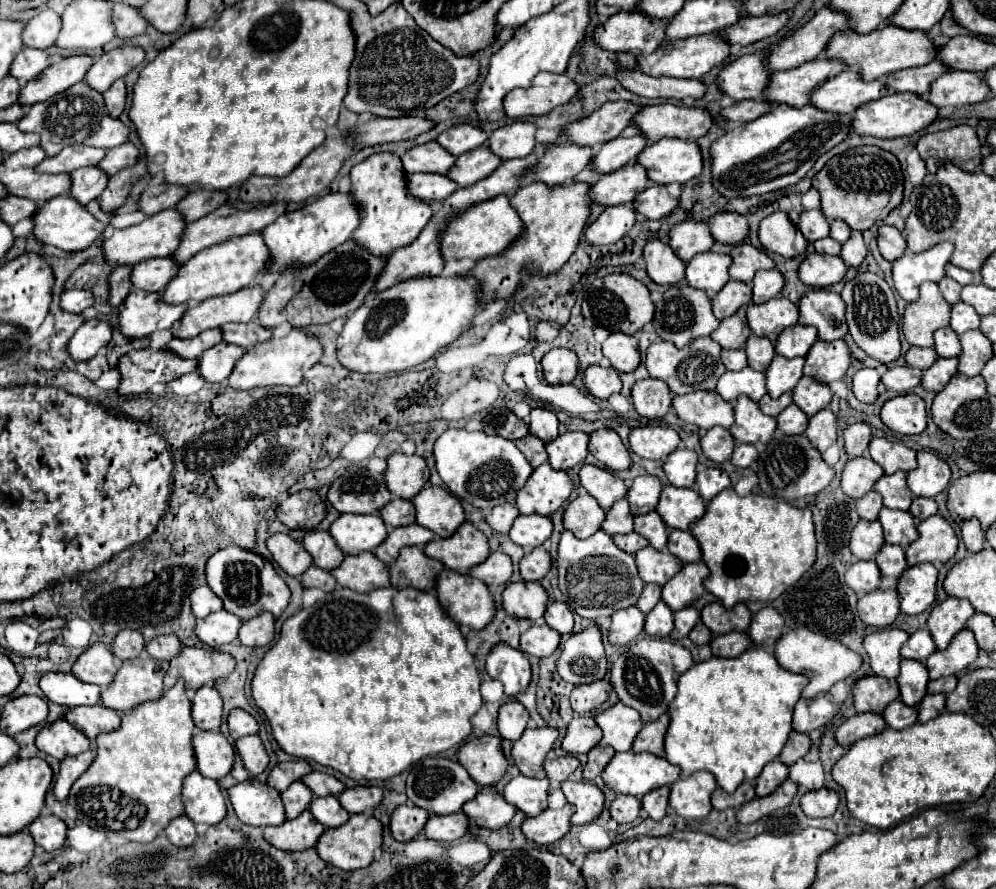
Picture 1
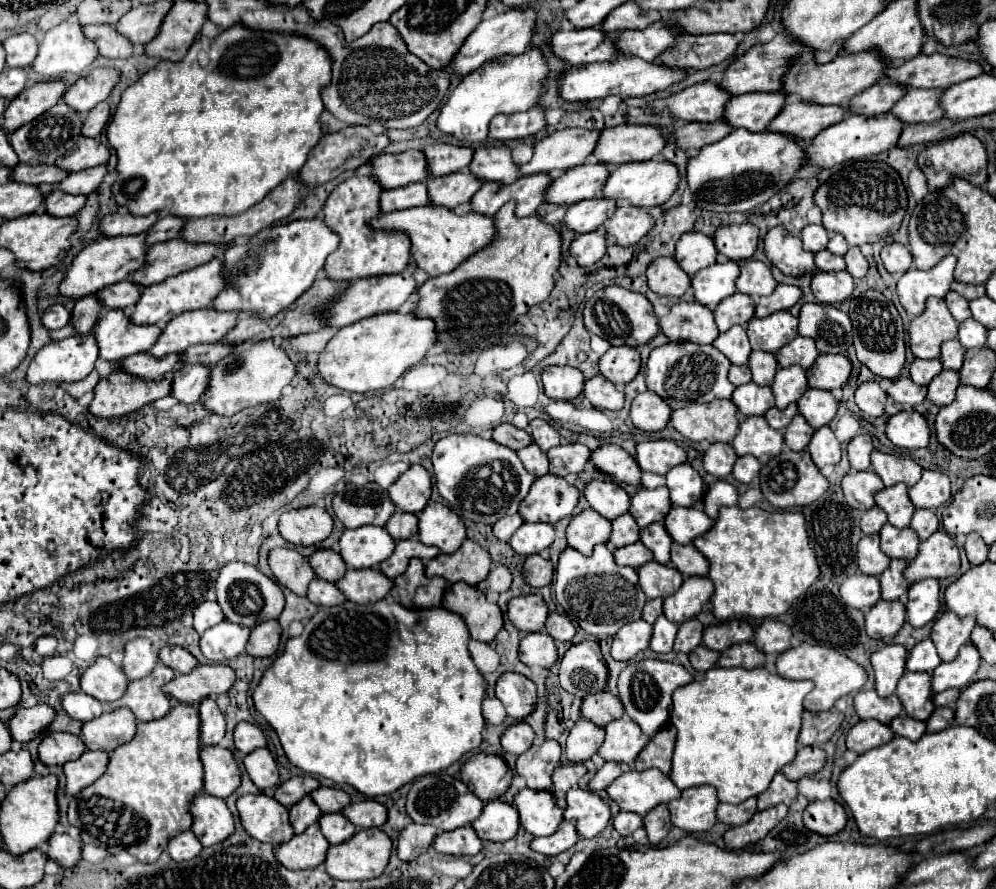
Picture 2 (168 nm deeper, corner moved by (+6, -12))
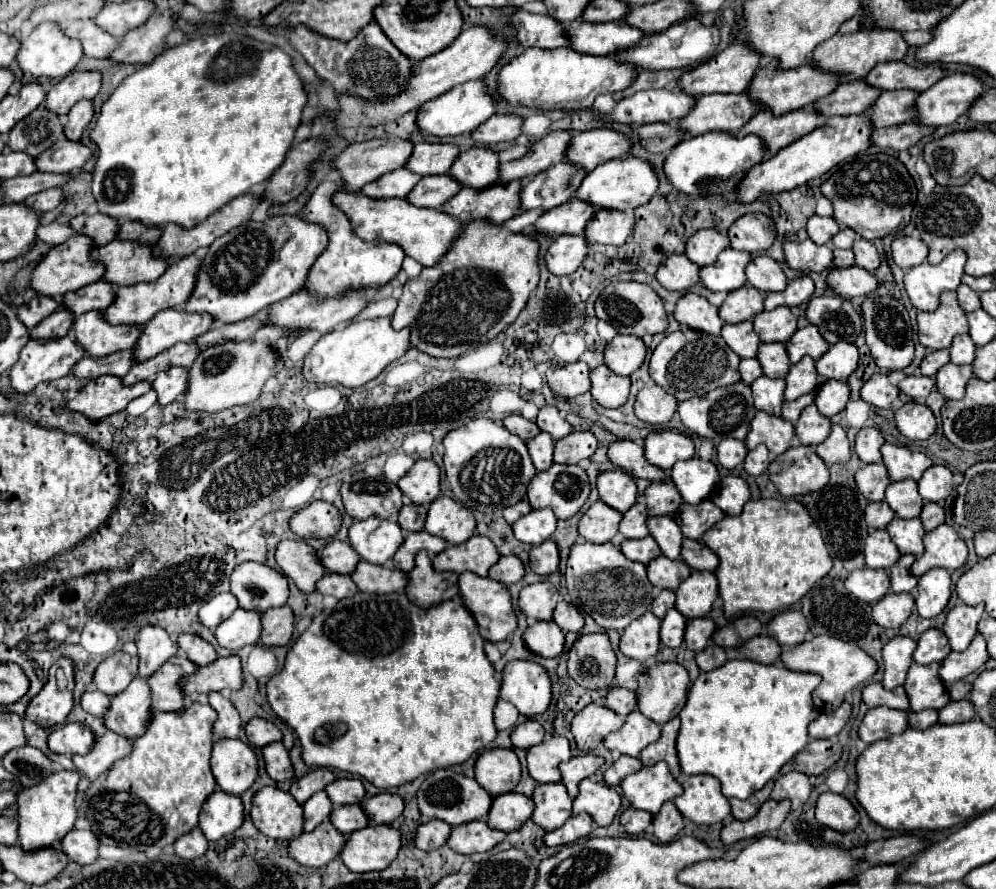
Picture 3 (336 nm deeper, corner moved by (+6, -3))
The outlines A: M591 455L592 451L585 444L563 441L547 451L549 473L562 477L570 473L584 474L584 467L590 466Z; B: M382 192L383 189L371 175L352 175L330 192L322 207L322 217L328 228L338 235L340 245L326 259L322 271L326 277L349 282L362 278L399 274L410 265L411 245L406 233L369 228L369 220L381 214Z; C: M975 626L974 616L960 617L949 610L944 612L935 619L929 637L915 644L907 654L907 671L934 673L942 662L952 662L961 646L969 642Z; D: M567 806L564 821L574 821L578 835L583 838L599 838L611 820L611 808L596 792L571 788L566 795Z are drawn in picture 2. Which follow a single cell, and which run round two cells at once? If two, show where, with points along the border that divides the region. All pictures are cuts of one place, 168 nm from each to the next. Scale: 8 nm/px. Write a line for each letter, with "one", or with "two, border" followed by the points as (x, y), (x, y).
A: one
B: one
C: two, border (929, 636), (934, 644), (937, 655), (942, 661)
D: one

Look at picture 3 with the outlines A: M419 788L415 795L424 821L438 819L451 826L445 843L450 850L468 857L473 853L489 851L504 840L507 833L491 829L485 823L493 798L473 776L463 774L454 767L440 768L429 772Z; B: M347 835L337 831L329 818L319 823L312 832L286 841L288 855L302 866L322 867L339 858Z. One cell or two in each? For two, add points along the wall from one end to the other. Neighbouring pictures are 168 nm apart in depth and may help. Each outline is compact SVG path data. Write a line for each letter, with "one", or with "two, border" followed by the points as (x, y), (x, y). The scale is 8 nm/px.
A: two, border (483, 819), (479, 817), (451, 826)
B: one

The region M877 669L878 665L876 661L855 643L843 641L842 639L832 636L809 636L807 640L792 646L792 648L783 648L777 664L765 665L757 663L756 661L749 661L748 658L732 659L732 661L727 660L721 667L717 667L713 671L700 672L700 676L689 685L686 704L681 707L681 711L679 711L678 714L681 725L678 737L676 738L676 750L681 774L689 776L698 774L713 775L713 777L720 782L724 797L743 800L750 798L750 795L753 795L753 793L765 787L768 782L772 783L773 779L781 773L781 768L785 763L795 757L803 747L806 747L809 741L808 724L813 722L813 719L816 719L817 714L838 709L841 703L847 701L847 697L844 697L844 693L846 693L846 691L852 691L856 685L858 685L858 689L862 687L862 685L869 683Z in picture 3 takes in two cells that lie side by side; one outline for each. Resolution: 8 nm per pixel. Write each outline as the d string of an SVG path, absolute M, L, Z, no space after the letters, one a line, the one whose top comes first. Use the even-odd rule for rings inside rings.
M809 636L807 640L792 648L783 648L778 663L790 671L816 673L821 676L821 683L812 695L818 713L838 709L841 703L847 701L844 693L852 691L856 685L858 689L869 683L878 669L876 661L858 645L832 636Z
M732 659L713 671L700 672L691 682L686 704L679 711L680 730L676 750L682 775L713 775L718 779L724 797L750 798L781 773L781 768L795 757L809 741L808 724L818 714L812 700L813 691L821 683L816 673L790 671L786 666L765 665L746 659Z

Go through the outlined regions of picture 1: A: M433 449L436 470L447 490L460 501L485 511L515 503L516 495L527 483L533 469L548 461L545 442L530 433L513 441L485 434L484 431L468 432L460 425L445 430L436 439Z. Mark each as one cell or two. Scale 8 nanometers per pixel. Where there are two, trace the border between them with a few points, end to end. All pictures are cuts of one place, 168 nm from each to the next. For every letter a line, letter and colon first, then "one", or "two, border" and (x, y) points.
A: two, border (515, 441), (515, 446), (525, 457), (532, 469)

